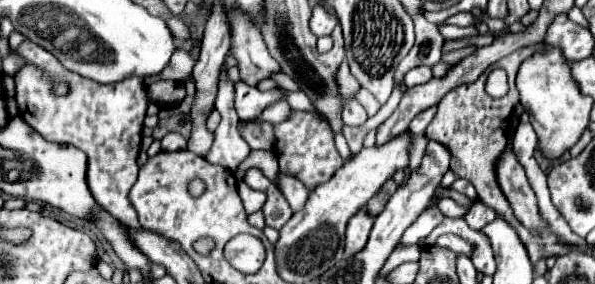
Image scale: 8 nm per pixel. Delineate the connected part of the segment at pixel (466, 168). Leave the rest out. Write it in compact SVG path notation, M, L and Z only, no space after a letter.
M525 47L525 49L519 49L519 51L505 57L505 69L507 69L507 79L509 79L509 91L507 91L505 97L495 99L489 93L485 93L485 81L487 81L487 76L491 71L484 71L480 75L479 81L475 81L471 85L461 85L461 87L455 87L453 91L449 91L441 99L439 111L433 117L433 121L427 125L425 135L429 139L435 139L439 143L447 143L447 147L451 147L451 171L457 177L463 177L463 179L473 183L473 187L477 189L477 199L481 203L485 203L487 207L495 209L497 215L501 219L505 219L517 231L517 235L521 237L521 241L523 241L523 245L529 253L529 259L533 263L537 263L539 257L569 253L571 247L561 245L555 237L547 237L547 235L543 235L541 239L531 237L531 233L515 219L507 199L503 199L503 193L499 191L499 185L495 183L495 161L505 147L509 117L511 117L513 105L519 101L519 91L515 87L515 75L517 75L517 69L519 69L521 61L531 57L531 53L533 53L533 49Z

